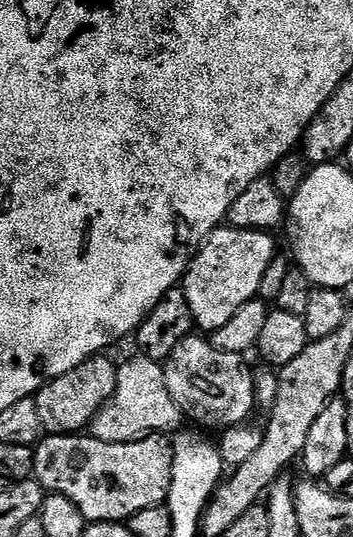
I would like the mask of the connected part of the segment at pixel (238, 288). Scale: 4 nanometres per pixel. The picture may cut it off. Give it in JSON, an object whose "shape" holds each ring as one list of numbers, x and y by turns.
{"shape":[[220,226,209,233,202,248,191,257,191,265,181,281,196,329,207,334,221,330,245,302,258,297,261,278,265,278,265,270,269,270,269,262,277,254,273,237,271,232,230,226]]}

